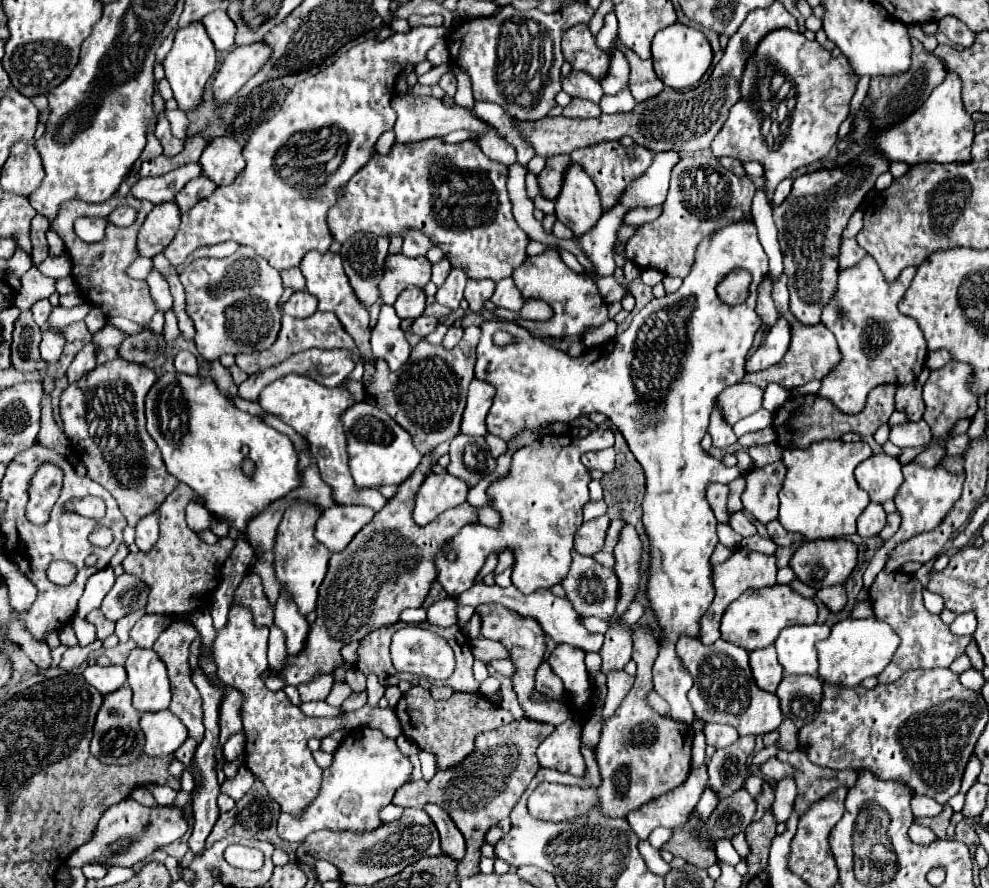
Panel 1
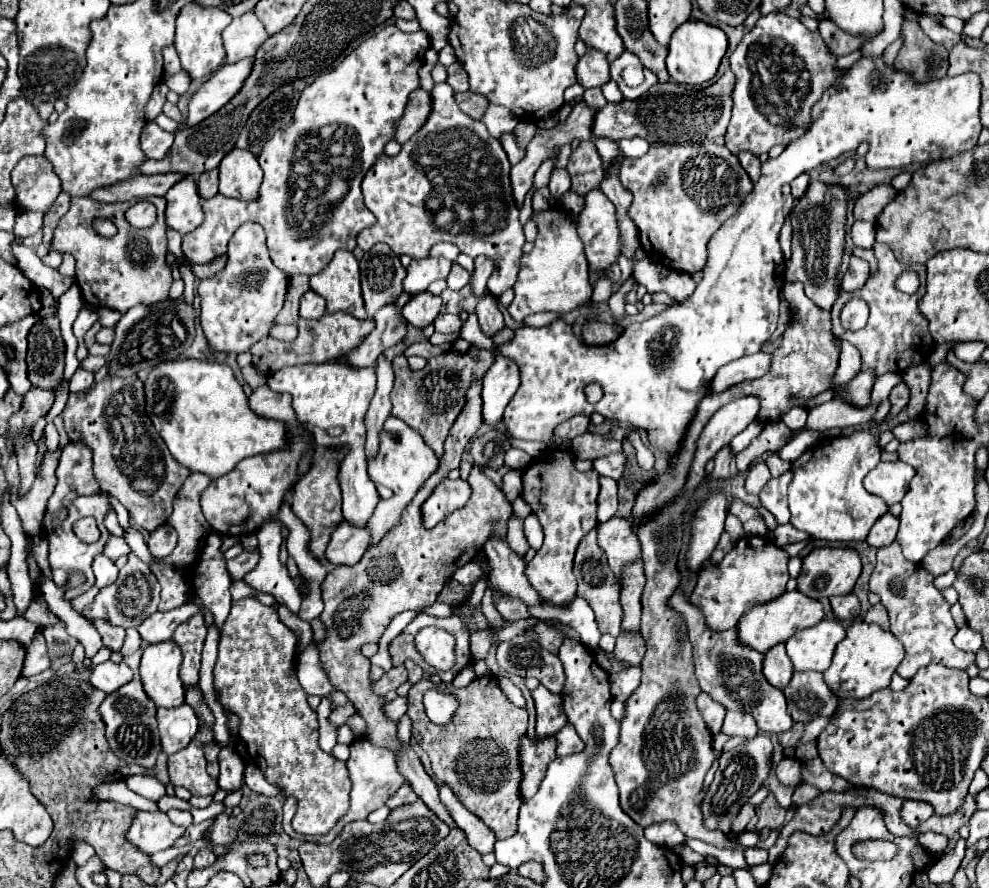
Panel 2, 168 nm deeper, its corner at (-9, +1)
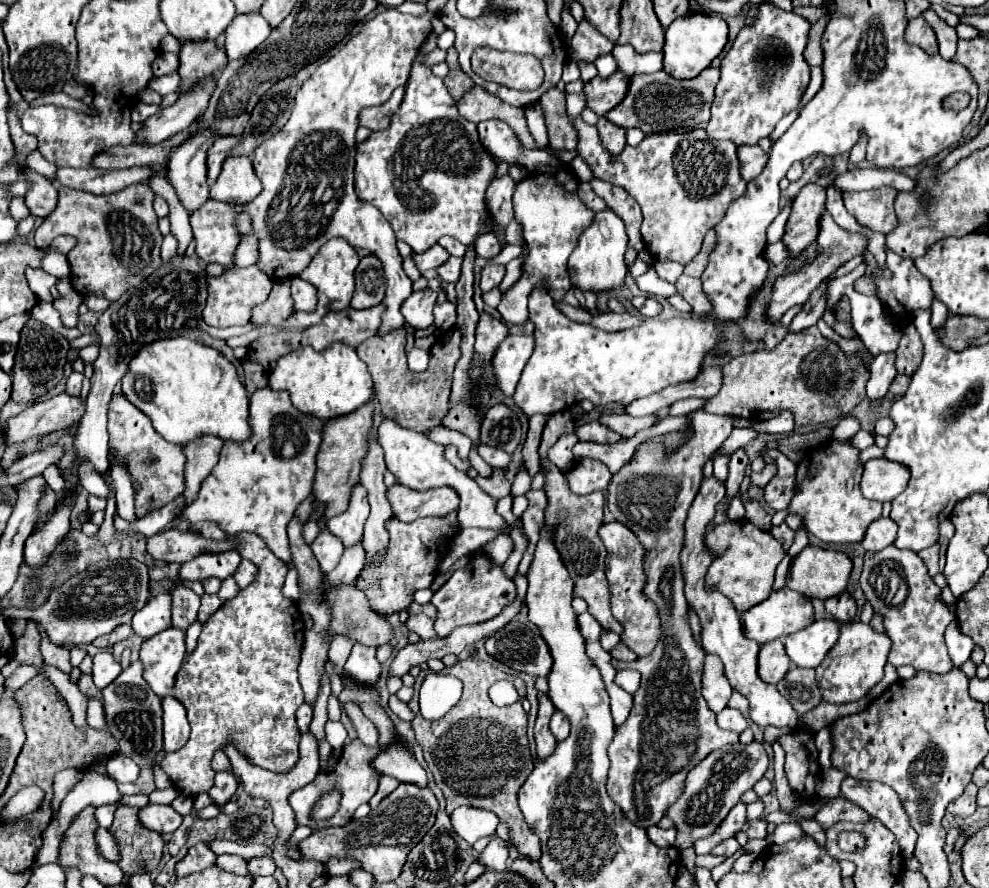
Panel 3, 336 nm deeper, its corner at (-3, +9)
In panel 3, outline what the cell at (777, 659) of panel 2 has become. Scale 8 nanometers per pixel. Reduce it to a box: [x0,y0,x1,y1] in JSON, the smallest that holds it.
[759,640,791,684]

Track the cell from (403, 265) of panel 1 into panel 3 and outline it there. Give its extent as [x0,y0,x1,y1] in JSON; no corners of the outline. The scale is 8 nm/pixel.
[413,244,449,274]

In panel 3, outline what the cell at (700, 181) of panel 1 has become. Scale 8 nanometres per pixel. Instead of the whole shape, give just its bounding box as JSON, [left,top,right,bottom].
[575,120,745,264]

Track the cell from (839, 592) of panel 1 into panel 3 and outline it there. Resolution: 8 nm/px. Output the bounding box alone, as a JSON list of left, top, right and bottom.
[825,592,857,622]

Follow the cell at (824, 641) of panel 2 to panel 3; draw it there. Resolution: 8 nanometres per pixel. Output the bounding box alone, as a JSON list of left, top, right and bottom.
[783,618,839,668]

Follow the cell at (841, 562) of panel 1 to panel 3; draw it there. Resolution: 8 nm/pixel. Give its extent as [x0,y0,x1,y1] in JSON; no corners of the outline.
[787,546,851,598]

